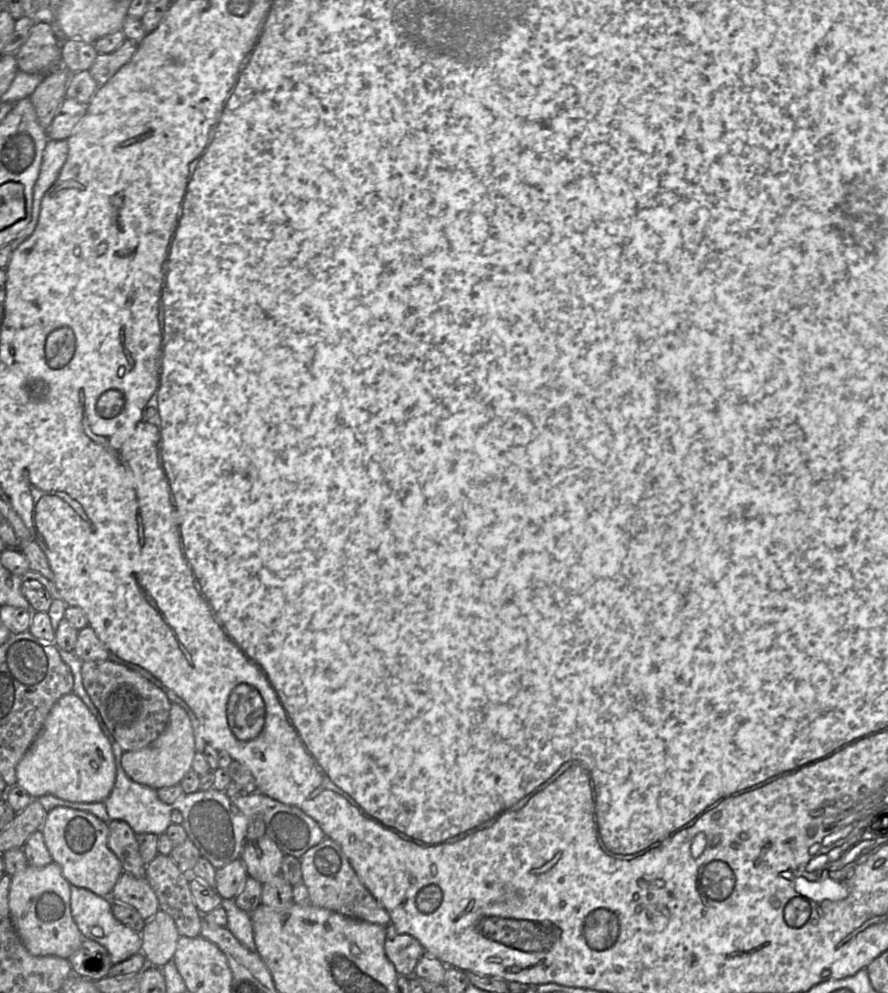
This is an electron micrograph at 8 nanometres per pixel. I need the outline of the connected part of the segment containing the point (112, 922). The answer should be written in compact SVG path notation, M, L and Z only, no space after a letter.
M70 885L71 915L83 938L93 940L107 949L113 965L123 962L142 951L142 936L130 927L119 922L112 914L112 900L101 897L88 889Z

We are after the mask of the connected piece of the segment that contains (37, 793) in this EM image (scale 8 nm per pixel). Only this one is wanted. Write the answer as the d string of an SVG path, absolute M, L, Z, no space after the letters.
M72 692L62 696L52 707L38 736L16 767L16 786L22 787L32 799L52 795L69 802L97 803L112 792L116 766L111 744L100 729L95 716Z

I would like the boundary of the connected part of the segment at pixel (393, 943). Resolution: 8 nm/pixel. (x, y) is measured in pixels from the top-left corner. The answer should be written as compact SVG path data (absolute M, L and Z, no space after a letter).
M392 923L386 926L384 950L398 975L413 976L417 962L424 954L421 944L409 934L400 934Z

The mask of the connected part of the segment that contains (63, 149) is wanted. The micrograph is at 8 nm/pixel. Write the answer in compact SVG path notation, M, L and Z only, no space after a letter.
M48 140L43 152L43 159L38 179L34 185L31 221L9 246L11 249L25 242L34 232L40 214L41 201L46 192L56 181L68 155L67 140Z

